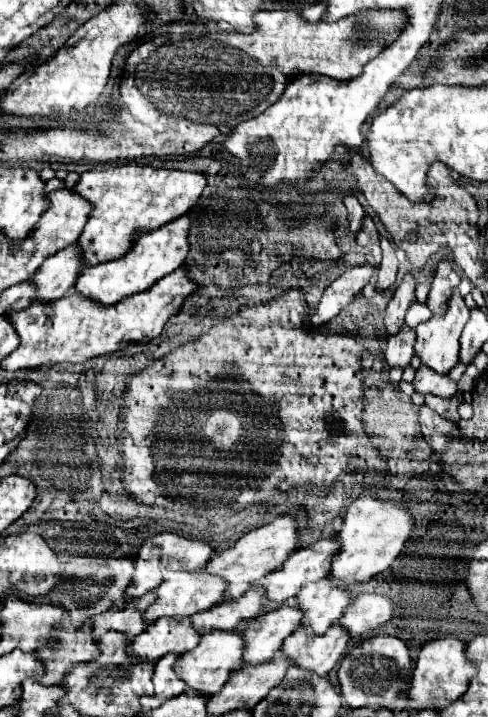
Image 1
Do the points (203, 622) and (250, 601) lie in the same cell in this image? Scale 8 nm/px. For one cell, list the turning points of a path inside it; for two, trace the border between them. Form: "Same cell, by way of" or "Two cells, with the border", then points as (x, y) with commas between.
Same cell, by way of (214, 621)

